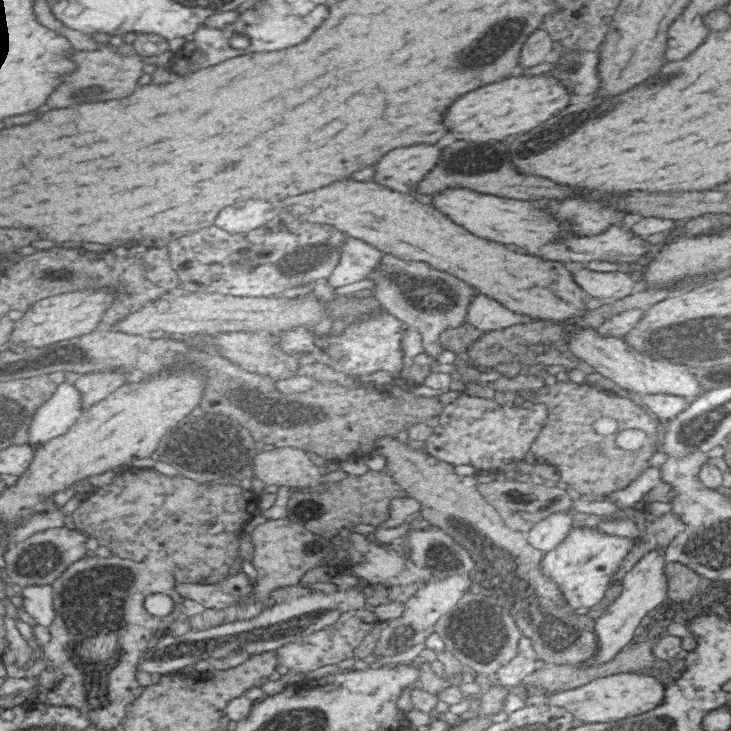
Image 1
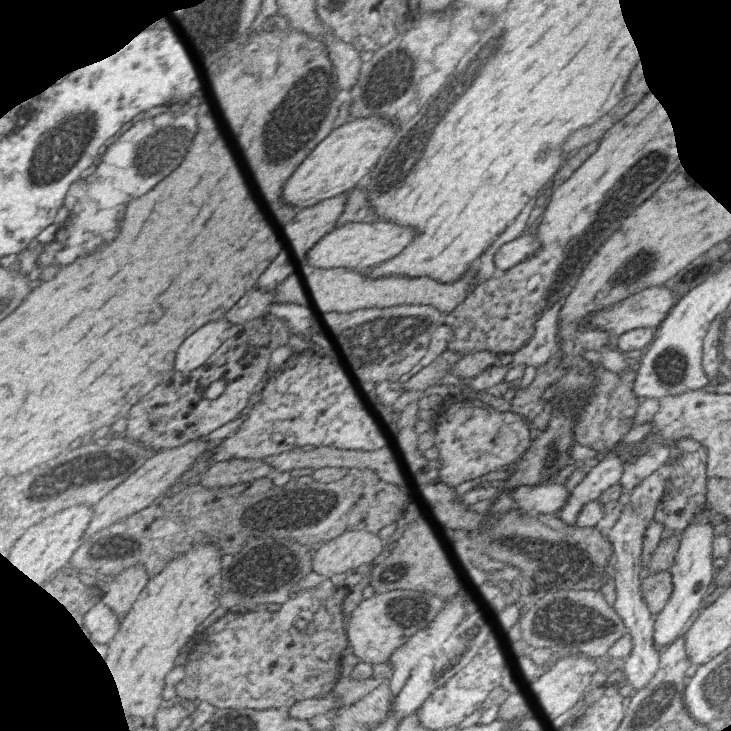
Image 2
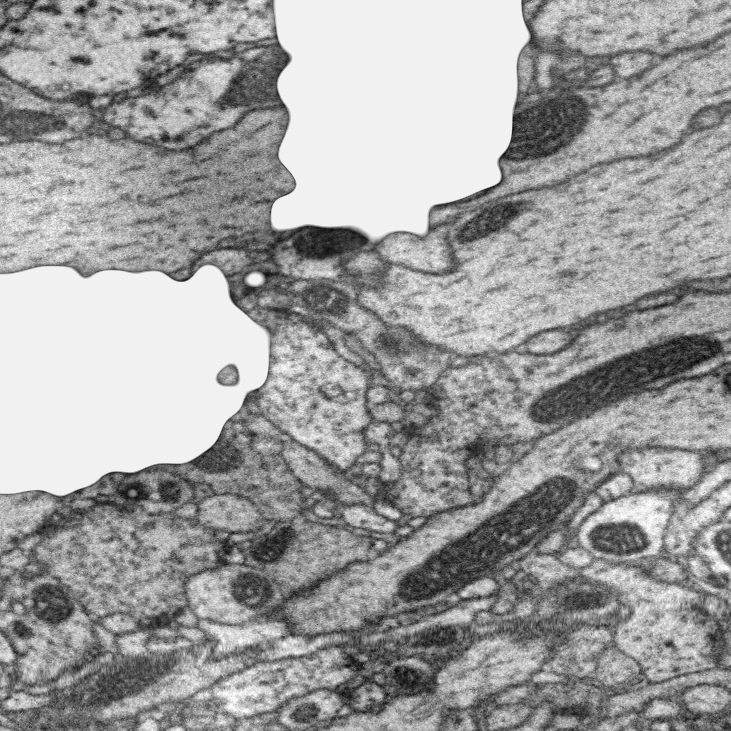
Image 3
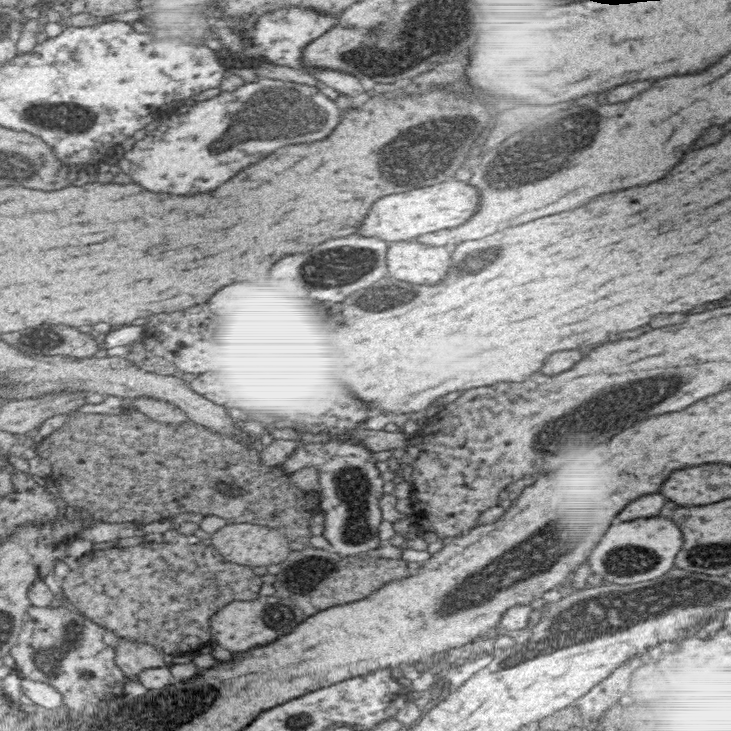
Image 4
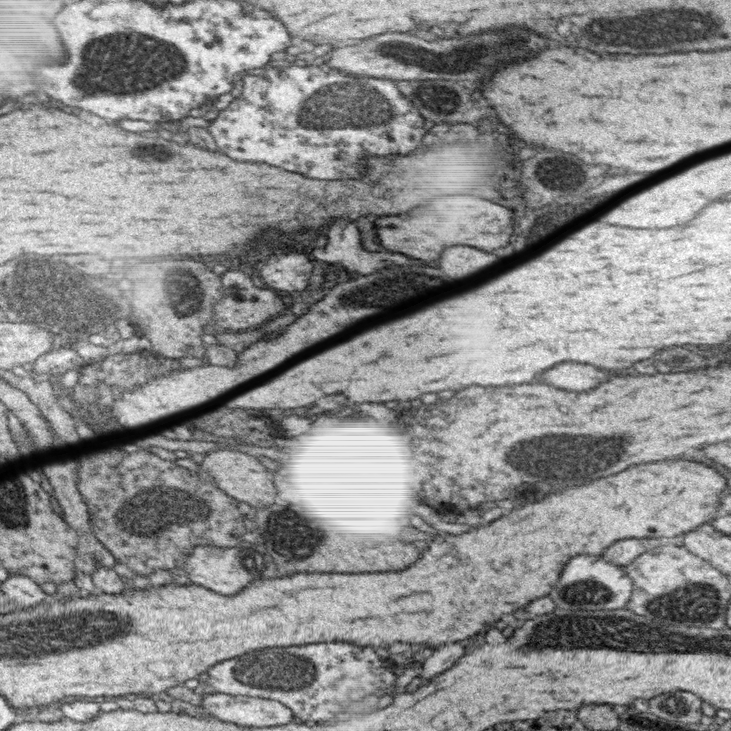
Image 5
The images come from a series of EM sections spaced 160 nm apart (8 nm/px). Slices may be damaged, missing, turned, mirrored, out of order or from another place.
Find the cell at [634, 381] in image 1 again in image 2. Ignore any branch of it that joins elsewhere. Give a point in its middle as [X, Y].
[645, 309]

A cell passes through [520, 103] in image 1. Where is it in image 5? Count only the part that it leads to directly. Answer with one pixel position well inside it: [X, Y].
[464, 220]

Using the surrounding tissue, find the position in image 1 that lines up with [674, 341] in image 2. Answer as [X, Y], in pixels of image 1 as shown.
[694, 426]

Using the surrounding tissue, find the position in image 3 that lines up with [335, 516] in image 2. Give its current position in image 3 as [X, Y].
[244, 478]

